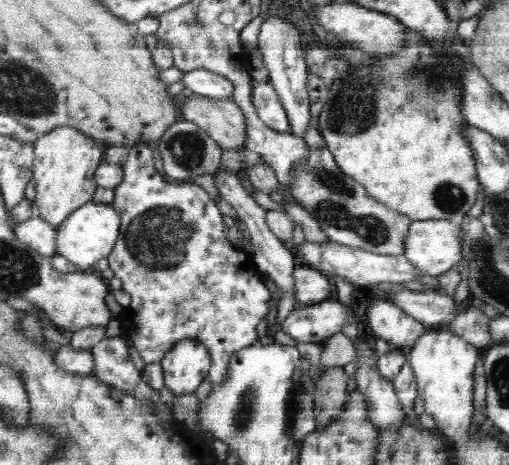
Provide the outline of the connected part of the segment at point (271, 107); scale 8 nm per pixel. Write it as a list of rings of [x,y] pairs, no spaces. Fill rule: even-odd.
[[[271,80],[266,82],[253,81],[253,99],[255,111],[271,129],[285,133],[290,131],[290,121],[278,93]]]

